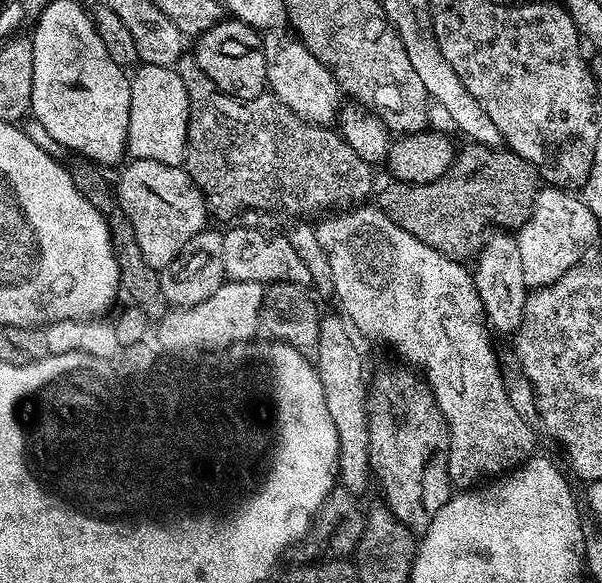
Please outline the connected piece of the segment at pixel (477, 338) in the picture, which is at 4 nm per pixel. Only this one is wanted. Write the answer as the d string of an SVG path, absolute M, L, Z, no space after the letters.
M354 206L334 211L334 216L326 215L326 220L315 228L319 246L323 246L327 262L331 262L333 296L341 303L340 311L355 328L357 323L358 333L361 331L373 340L390 344L419 370L449 427L449 479L458 489L469 490L486 478L512 472L534 455L533 432L525 421L528 419L511 406L505 376L497 365L497 352L489 341L490 329L483 319L472 271L462 261L447 258L439 254L439 250L431 250L431 246L419 242L415 234L407 234L403 226L391 222L380 206L369 207Z

